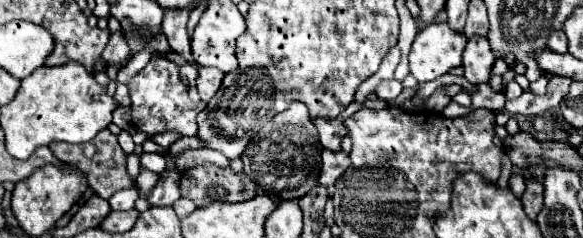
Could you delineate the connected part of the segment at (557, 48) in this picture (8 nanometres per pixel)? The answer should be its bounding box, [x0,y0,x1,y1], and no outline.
[547,31,567,53]

